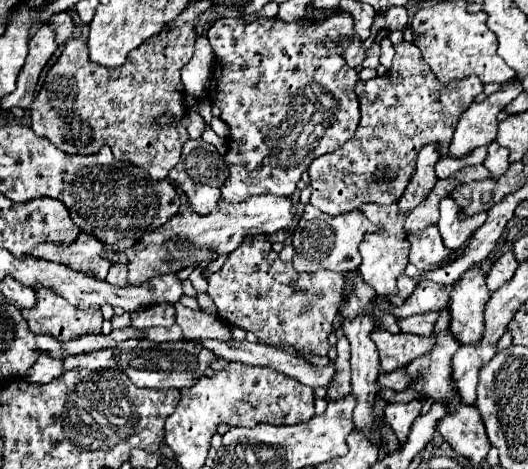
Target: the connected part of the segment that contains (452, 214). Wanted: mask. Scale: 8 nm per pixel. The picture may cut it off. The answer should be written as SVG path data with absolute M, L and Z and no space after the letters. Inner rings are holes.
M442 199L440 201L438 229L440 229L442 241L448 249L462 249L468 243L470 233L476 231L486 221L484 211L478 213L478 215L466 217L466 219L460 219L459 213L460 207L456 203L452 203L452 199Z

